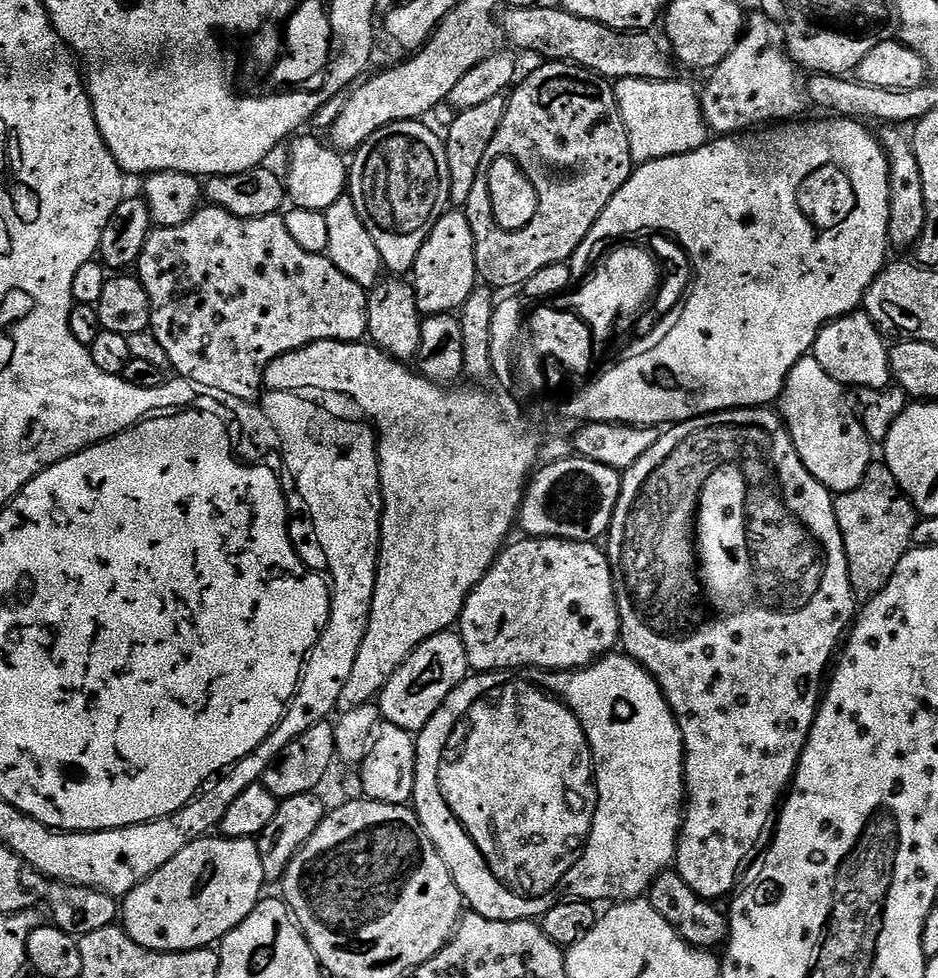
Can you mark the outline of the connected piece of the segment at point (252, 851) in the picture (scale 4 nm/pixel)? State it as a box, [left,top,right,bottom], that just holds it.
[122,834,266,952]

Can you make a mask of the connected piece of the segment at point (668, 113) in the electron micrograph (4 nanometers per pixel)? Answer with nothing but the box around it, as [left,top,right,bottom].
[615,79,710,165]

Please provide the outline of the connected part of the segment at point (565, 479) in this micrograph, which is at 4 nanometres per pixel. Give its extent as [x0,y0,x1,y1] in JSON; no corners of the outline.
[519,458,621,542]

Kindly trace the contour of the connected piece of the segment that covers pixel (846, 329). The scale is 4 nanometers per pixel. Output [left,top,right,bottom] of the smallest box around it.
[811,310,893,389]

